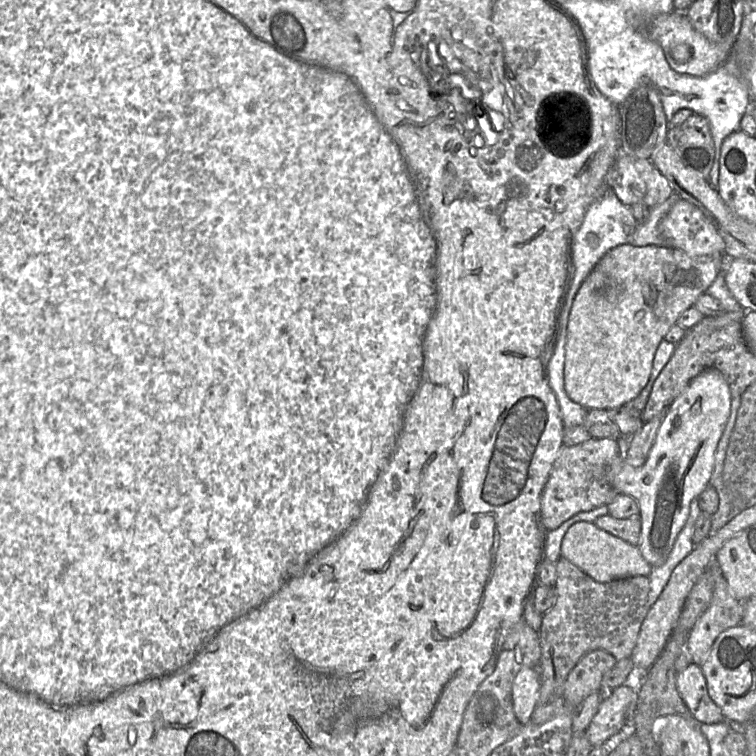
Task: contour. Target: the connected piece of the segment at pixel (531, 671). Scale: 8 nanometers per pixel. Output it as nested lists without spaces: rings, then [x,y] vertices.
[[[524,668],[516,675],[512,686],[513,712],[521,725],[531,722],[540,695],[540,676],[534,668]]]

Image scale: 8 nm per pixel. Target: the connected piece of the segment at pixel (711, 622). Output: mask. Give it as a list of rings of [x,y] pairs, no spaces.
[[[716,562],[710,566],[713,577],[713,596],[710,605],[699,617],[686,641],[692,663],[699,666],[709,654],[718,636],[743,621],[742,602],[734,598]]]

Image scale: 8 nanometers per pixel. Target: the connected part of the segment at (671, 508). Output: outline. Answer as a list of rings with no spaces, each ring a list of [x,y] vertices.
[[[715,368],[705,369],[691,380],[665,411],[645,463],[640,467],[633,467],[624,461],[623,456],[618,456],[608,469],[608,480],[615,491],[633,497],[639,504],[641,532],[638,548],[651,567],[665,563],[678,534],[688,520],[691,501],[697,499],[710,482],[715,451],[729,417],[731,402],[730,388],[723,374]]]

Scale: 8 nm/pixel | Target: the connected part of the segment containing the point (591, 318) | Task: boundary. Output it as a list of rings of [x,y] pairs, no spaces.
[[[623,244],[609,250],[583,281],[566,327],[564,389],[587,410],[612,409],[636,398],[649,381],[655,352],[679,316],[693,307],[723,270],[726,256],[691,257],[669,246]]]

